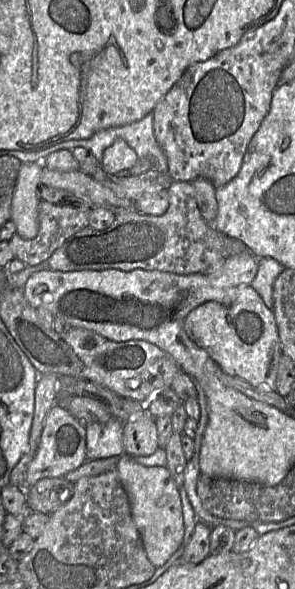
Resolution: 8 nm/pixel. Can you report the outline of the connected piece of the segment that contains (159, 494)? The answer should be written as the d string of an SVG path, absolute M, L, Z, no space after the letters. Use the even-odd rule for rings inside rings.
M127 453L119 457L117 471L128 494L131 515L147 556L156 568L161 567L177 551L184 536L184 520L178 486L166 466L144 466Z

